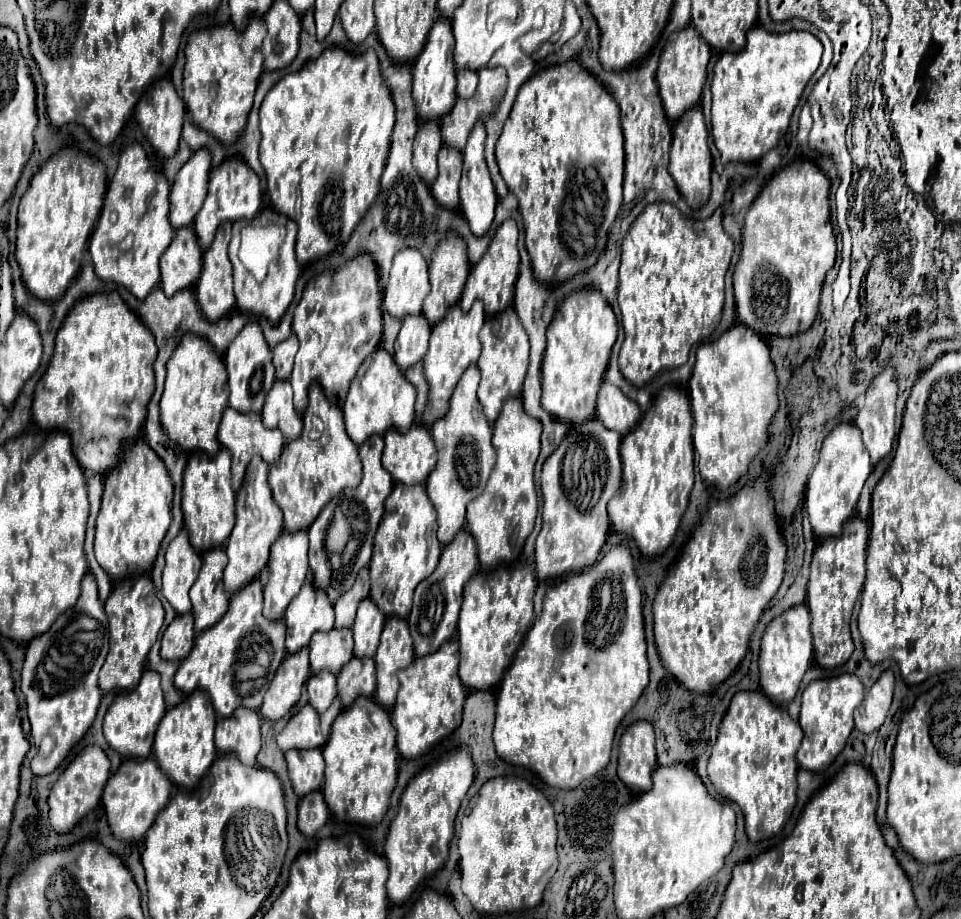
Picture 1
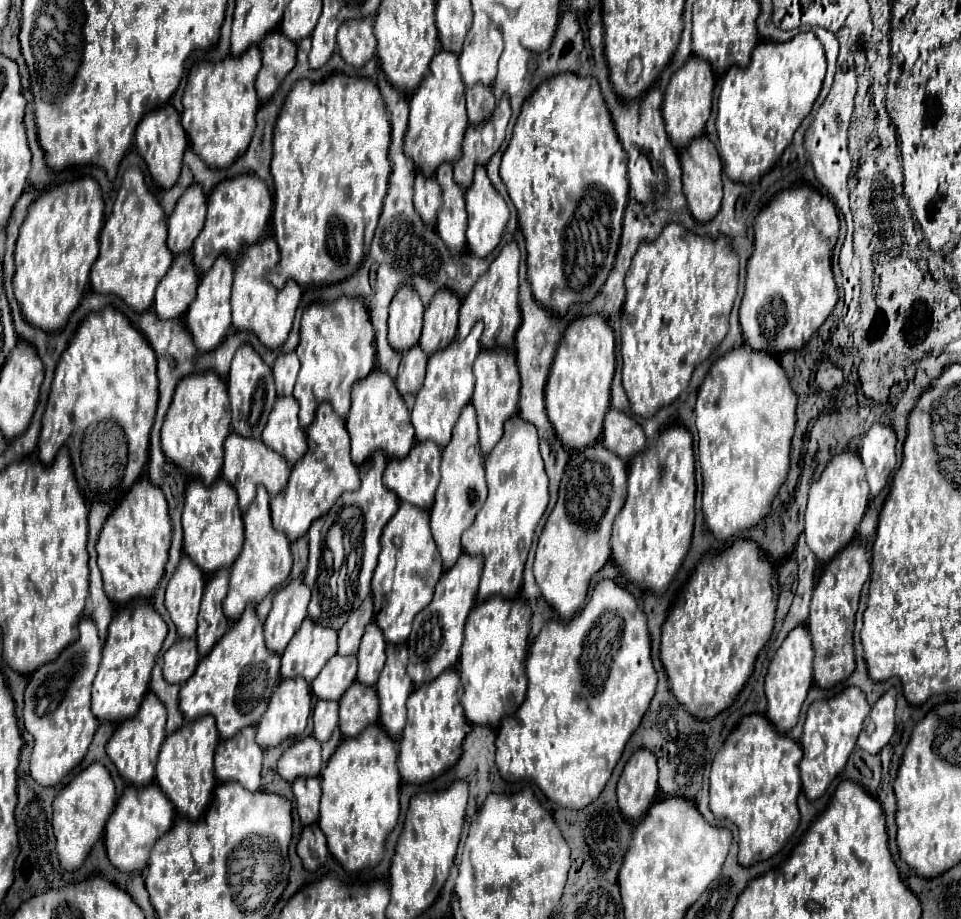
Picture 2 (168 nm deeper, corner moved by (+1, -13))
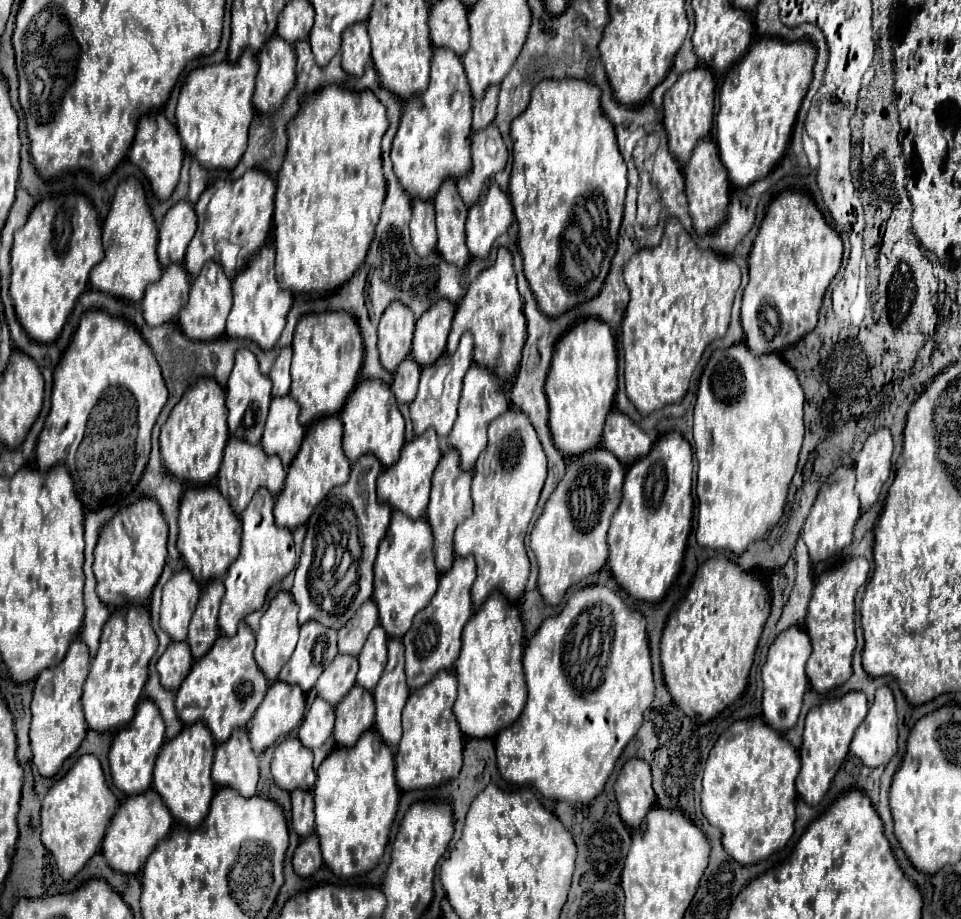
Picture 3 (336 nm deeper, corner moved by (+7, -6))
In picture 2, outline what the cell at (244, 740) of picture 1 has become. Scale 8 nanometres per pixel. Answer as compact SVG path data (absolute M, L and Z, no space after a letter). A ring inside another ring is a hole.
M244 727L232 739L220 741L214 765L218 781L238 781L248 791L258 791L262 771L262 749L254 741L254 727Z

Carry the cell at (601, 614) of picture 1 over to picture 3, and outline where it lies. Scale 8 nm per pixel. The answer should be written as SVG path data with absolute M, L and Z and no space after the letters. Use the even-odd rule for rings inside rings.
M604 584L572 592L562 612L546 618L524 650L528 702L516 722L502 728L496 738L498 770L504 780L534 784L542 796L568 804L590 804L604 788L616 760L642 724L644 710L654 700L654 682L646 620Z

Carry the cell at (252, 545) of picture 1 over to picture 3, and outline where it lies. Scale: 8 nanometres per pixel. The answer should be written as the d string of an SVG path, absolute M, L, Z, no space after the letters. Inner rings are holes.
M258 488L242 512L242 546L238 558L226 572L226 594L220 604L220 628L226 636L234 636L238 622L242 622L250 612L258 610L264 604L266 592L272 584L280 582L294 566L296 566L296 552L292 534L288 528L280 528L274 524L272 516L274 496L266 488Z

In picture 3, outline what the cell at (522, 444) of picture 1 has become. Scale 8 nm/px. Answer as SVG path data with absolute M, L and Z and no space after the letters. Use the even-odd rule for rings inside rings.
M510 408L488 428L488 446L474 466L472 498L474 512L456 528L454 552L474 556L478 566L472 602L478 608L492 590L502 592L508 600L518 602L530 576L530 560L524 548L528 522L538 504L546 480L546 456L536 438L532 422L524 412Z

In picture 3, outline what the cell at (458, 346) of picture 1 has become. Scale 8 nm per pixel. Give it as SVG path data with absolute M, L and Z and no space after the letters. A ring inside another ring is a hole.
M466 332L460 338L460 344L452 356L444 354L434 364L422 368L418 394L416 394L416 400L412 400L412 404L410 404L410 418L412 418L412 426L414 426L416 436L422 434L426 428L434 428L436 434L444 440L448 436L448 432L452 430L452 424L454 424L456 412L458 412L460 392L462 392L462 378L464 378L466 370L470 368L470 364L474 362L472 360L472 346L474 346L472 334Z

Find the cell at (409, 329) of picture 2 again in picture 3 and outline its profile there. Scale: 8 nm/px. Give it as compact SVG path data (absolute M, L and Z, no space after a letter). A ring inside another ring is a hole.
M392 302L384 310L378 324L378 350L380 362L388 372L394 372L410 352L414 322L416 318L412 316L412 310L400 302Z

